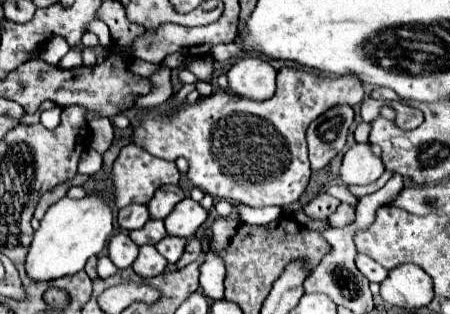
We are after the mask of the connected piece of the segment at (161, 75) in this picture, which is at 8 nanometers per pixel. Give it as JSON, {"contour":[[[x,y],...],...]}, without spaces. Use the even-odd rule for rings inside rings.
{"contour":[[[162,63],[156,73],[148,77],[152,81],[152,91],[140,99],[136,99],[136,107],[140,109],[156,109],[172,95],[172,71]]]}

